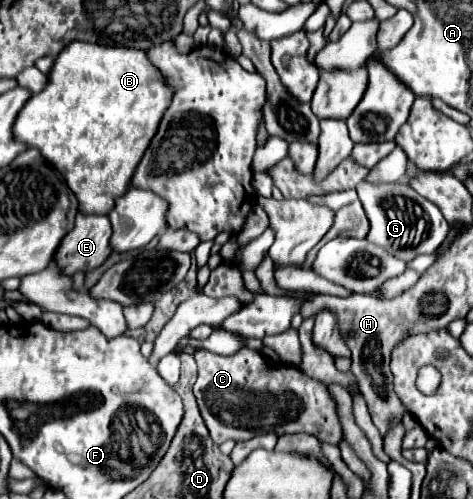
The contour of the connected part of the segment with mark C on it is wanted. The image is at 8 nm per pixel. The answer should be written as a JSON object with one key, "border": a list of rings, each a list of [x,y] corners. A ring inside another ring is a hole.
{"border":[[[196,348],[194,360],[198,364],[194,396],[216,444],[228,438],[242,442],[266,432],[278,436],[308,432],[330,444],[342,440],[342,424],[334,398],[322,382],[306,376],[300,368],[288,364],[270,366],[260,352],[250,348],[242,348],[232,356],[218,356]]]}

